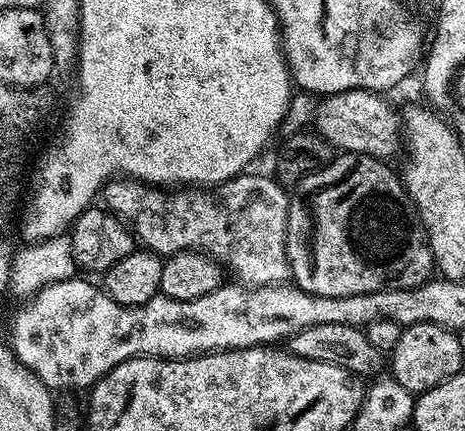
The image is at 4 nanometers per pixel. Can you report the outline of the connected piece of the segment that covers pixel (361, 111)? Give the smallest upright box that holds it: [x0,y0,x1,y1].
[314,88,401,158]

